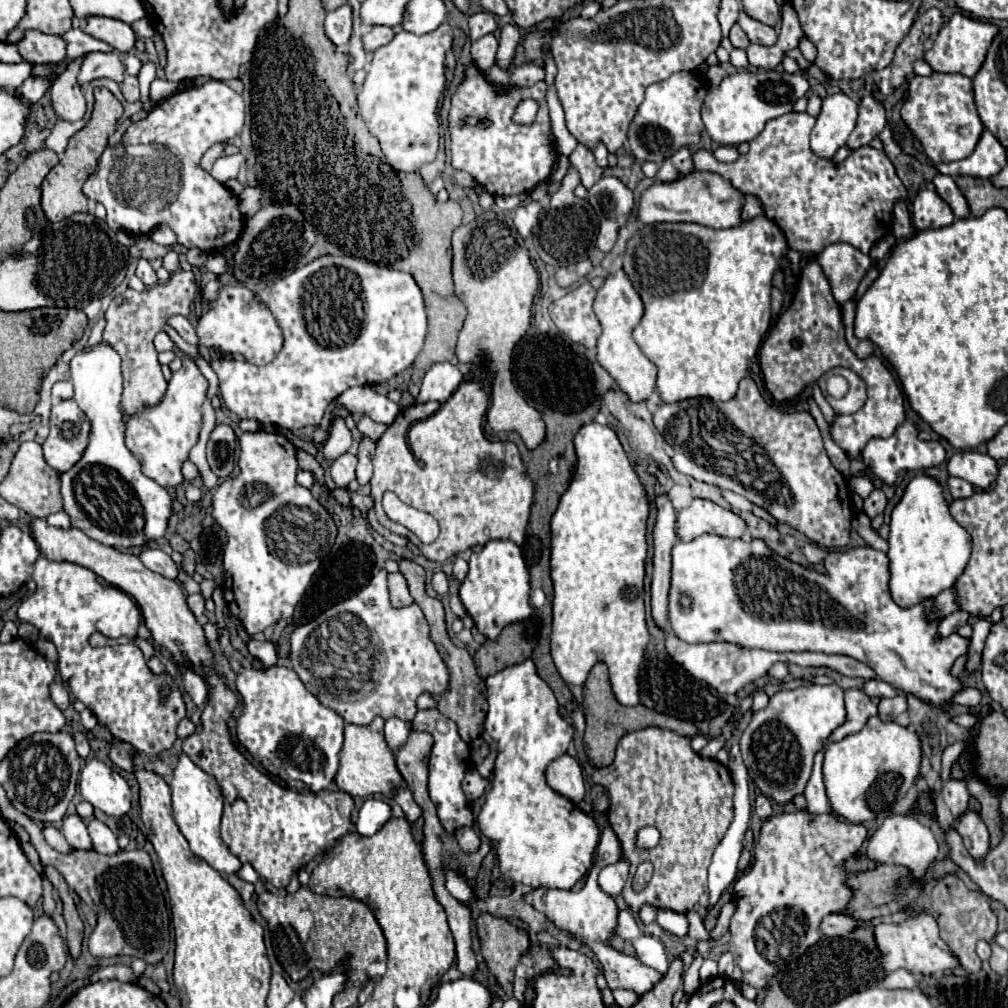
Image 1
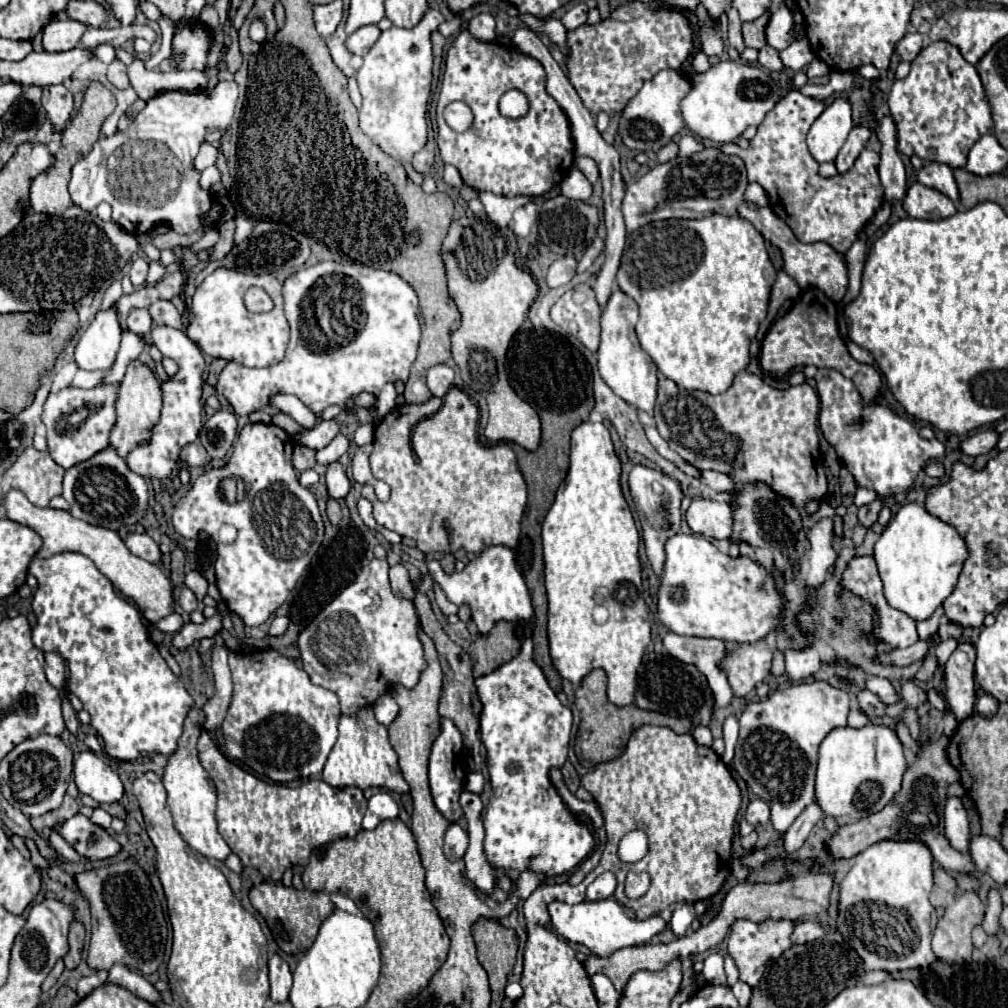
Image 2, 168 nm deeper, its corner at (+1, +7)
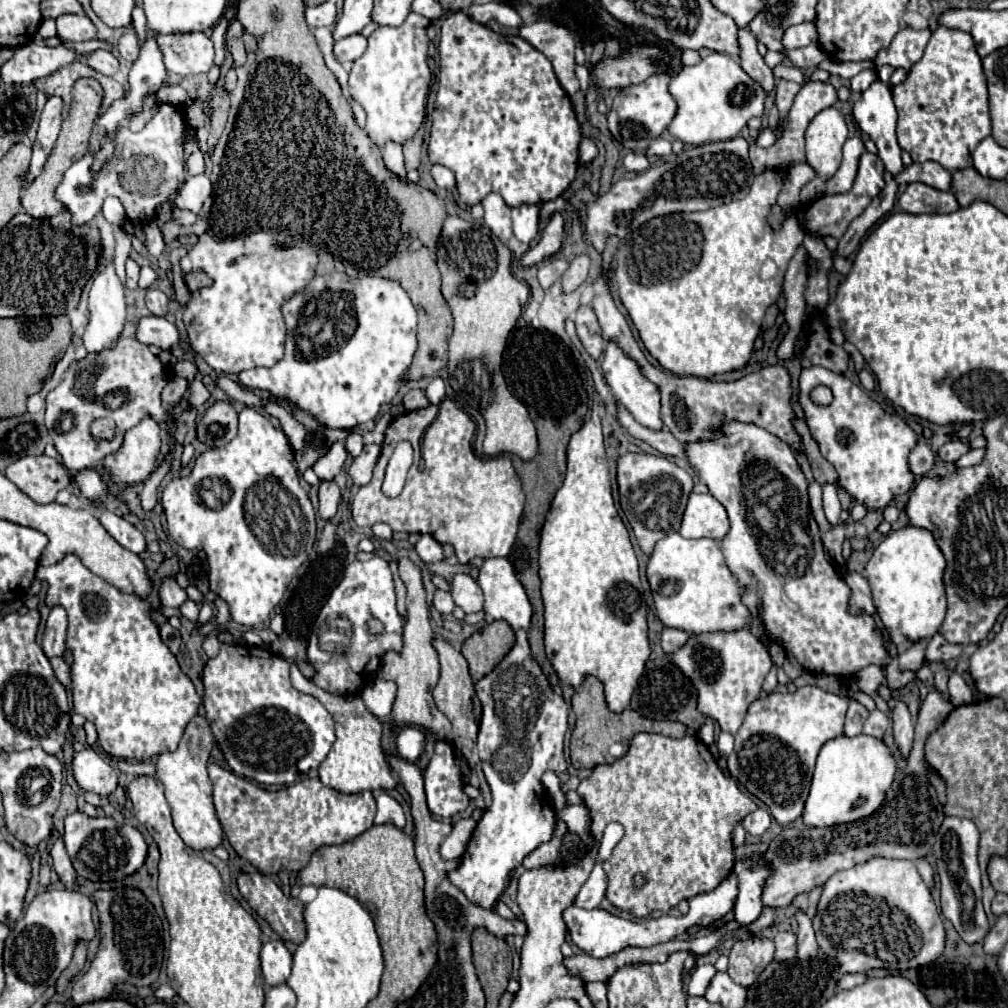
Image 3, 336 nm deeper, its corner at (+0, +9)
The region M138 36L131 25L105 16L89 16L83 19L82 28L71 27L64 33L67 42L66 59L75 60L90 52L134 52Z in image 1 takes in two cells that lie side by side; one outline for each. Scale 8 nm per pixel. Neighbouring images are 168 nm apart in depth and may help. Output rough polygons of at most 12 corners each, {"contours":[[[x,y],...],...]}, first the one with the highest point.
{"contours":[[[105,16],[83,19],[81,29],[118,53],[134,52],[130,24]],[[81,28],[64,33],[66,59],[90,52],[110,53],[107,42],[93,38]]]}

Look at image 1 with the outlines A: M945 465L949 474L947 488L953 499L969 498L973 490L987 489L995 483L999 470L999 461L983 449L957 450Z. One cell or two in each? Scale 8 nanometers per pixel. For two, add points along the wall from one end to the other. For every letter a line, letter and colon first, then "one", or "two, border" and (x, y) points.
A: two, border (949, 476), (953, 475), (966, 479), (973, 489)

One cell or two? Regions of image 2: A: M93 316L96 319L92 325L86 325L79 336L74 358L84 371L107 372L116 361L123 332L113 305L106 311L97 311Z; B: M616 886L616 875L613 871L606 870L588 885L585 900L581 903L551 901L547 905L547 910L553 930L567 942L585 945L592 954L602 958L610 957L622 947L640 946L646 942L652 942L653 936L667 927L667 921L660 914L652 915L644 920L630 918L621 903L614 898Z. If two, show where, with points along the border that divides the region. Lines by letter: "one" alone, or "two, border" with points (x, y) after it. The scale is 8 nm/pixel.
A: one
B: two, border (613, 897), (599, 899), (585, 900)

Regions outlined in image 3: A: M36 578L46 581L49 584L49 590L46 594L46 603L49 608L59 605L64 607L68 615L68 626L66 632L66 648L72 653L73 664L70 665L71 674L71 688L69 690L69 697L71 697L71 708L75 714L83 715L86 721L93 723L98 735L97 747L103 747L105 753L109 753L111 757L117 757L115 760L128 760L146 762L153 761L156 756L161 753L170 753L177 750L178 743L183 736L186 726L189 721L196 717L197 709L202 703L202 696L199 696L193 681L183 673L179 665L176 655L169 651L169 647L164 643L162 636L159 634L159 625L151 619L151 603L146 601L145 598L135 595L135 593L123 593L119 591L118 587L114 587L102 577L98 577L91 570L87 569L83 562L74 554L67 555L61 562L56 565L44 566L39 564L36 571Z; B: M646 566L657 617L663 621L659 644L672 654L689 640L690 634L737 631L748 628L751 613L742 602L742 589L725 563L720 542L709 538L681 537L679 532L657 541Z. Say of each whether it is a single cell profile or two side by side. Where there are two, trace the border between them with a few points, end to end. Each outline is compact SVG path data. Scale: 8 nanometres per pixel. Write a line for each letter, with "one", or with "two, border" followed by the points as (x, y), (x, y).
A: one
B: two, border (661, 627), (679, 628), (689, 634)

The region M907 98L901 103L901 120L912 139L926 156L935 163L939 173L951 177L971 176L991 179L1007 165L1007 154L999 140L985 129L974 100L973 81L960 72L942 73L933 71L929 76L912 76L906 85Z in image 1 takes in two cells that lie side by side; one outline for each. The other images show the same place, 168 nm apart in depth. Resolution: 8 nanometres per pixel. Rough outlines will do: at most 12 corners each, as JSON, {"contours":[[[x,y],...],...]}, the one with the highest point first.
{"contours":[[[912,76],[901,120],[934,163],[963,160],[985,131],[973,81]],[[985,129],[975,151],[947,164],[951,177],[991,179],[1007,165],[999,140]]]}

